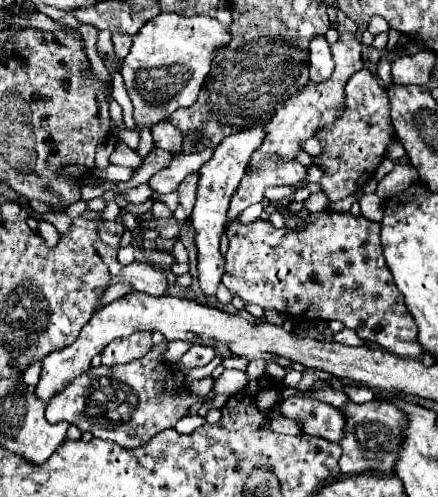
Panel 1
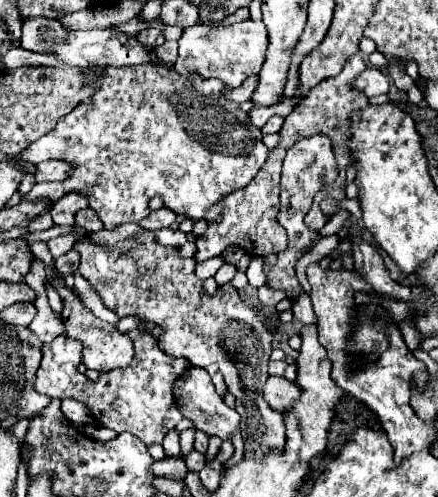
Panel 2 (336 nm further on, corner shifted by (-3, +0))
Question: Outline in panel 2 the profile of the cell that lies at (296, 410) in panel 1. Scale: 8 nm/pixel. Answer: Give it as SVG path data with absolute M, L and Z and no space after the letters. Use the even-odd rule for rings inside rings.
M187 369L177 383L173 385L173 395L177 399L177 407L183 413L185 419L193 421L195 429L207 433L207 435L217 435L221 439L229 439L229 435L233 431L239 429L239 415L235 409L227 407L223 403L223 399L217 395L213 383L211 383L211 375L205 369Z

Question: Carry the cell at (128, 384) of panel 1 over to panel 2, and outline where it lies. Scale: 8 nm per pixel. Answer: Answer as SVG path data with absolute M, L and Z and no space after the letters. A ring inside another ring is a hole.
M61 333L51 343L43 343L43 359L37 369L35 391L57 399L77 399L89 407L97 423L117 433L129 431L137 435L145 445L163 443L165 435L183 419L175 405L171 387L177 381L177 377L188 369L189 363L186 359L167 357L157 347L157 339L151 333L139 335L133 341L133 347L135 357L133 363L129 363L129 367L100 372L97 381L89 381L77 371L77 365L81 363L81 343Z

